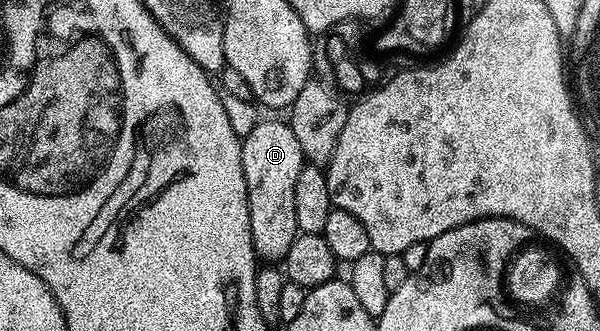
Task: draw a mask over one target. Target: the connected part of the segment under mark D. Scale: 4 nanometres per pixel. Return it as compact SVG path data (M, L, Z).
M266 118L256 125L256 129L252 129L252 133L241 136L241 140L240 161L244 165L244 181L248 189L248 213L255 256L262 261L285 260L288 249L292 249L292 241L296 241L300 234L296 225L296 177L300 177L300 169L304 166L300 141L296 141L296 133L292 133L289 122Z

